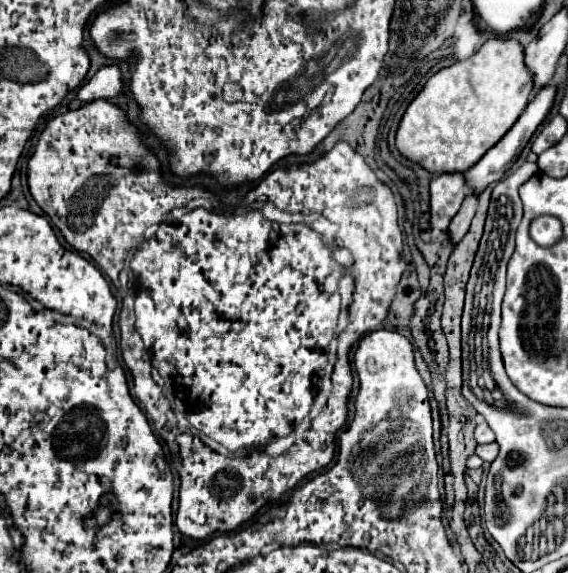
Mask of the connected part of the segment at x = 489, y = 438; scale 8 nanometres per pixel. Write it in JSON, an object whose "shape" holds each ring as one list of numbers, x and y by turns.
{"shape":[[480,422,474,430,474,436,476,436,476,442,478,444,488,444,488,442,494,442,494,432,490,430,490,426,486,422]]}

